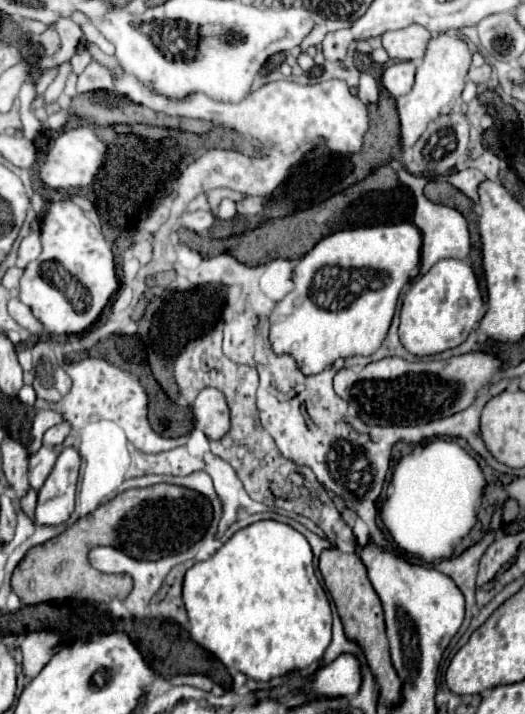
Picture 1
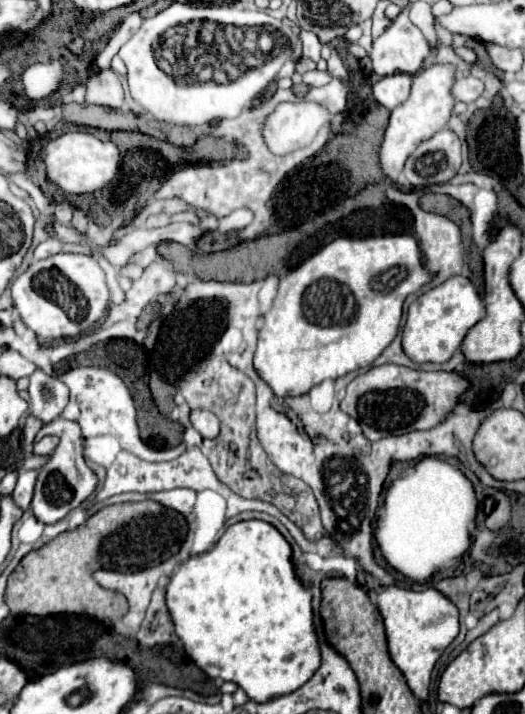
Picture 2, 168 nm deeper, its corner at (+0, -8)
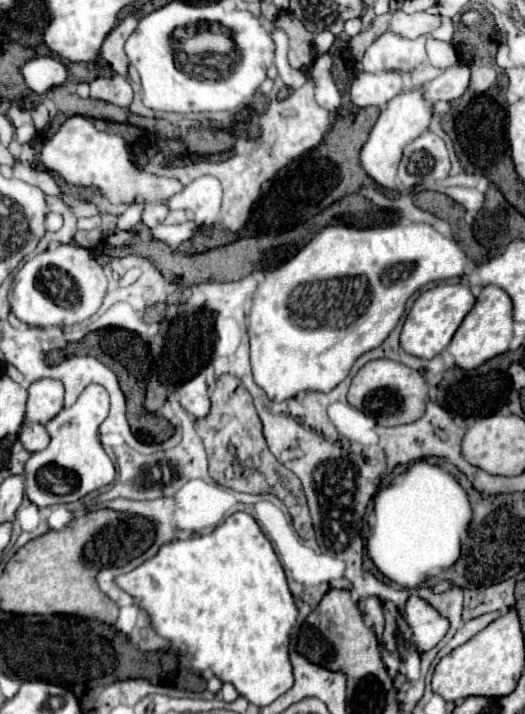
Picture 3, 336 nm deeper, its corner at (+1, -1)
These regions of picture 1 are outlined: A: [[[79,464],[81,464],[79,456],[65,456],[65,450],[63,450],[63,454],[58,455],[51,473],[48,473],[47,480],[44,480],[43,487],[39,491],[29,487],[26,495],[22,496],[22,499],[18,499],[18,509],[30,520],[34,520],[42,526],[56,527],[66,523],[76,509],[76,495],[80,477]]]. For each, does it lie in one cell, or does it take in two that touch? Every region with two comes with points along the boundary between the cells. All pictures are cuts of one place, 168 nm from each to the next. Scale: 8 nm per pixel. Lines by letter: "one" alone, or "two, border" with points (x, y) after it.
A: two, border (38, 491), (35, 500), (34, 519)

